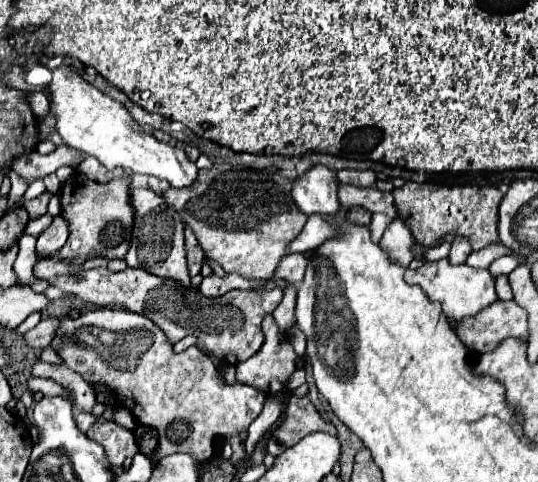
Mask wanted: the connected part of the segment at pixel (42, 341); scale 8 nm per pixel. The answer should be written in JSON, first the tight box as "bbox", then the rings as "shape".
{"bbox":[24,318,62,350],"shape":[[[44,318],[44,320],[40,320],[40,324],[36,328],[26,332],[24,338],[32,348],[42,350],[42,348],[50,346],[50,342],[56,336],[60,324],[62,324],[62,318]]]}

